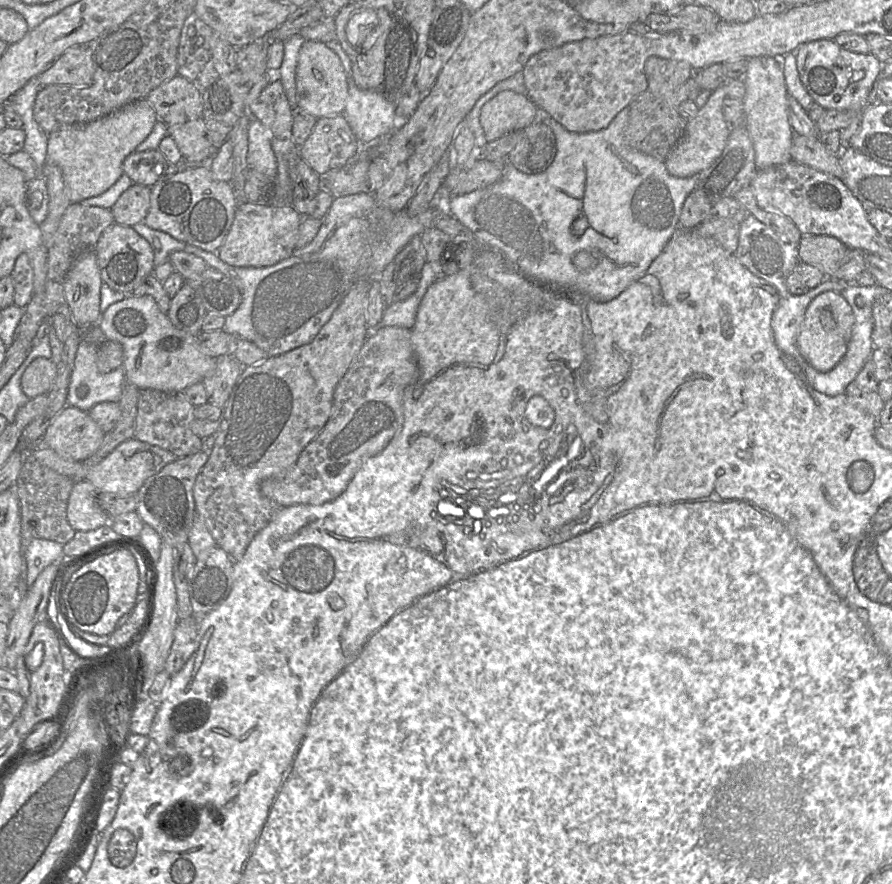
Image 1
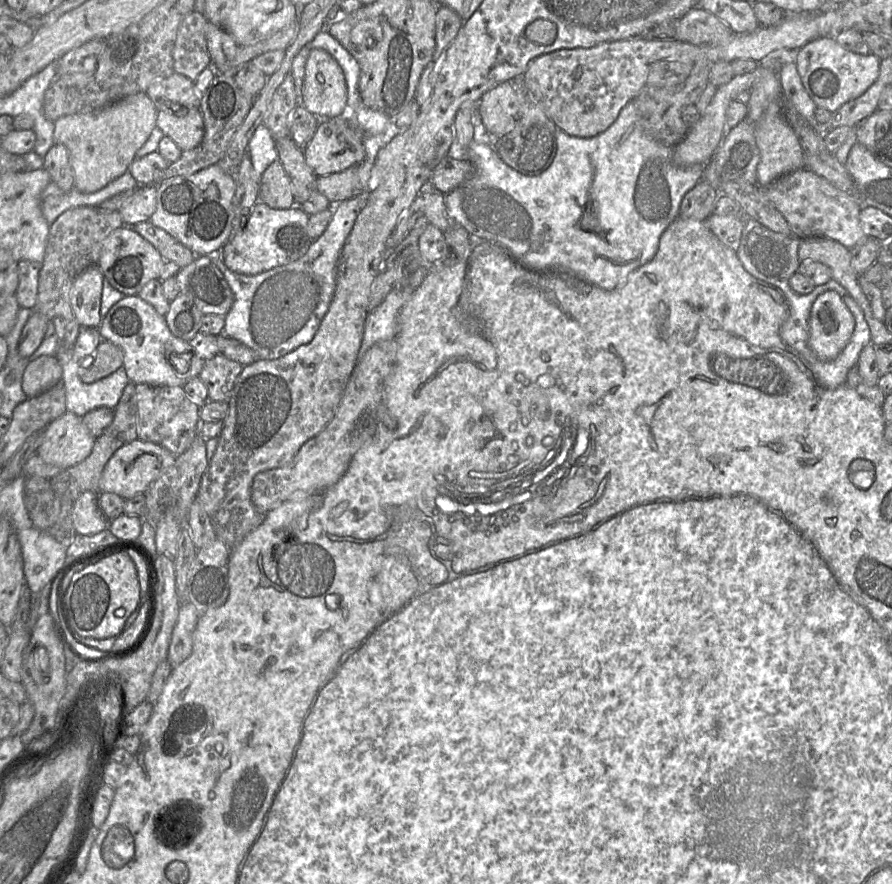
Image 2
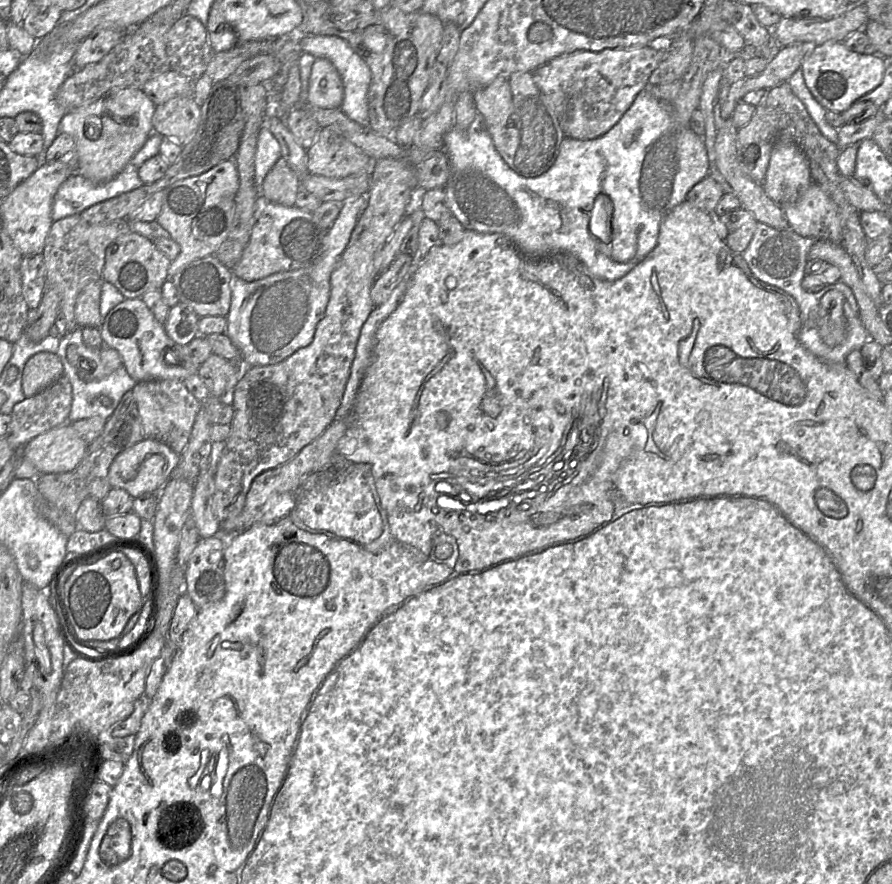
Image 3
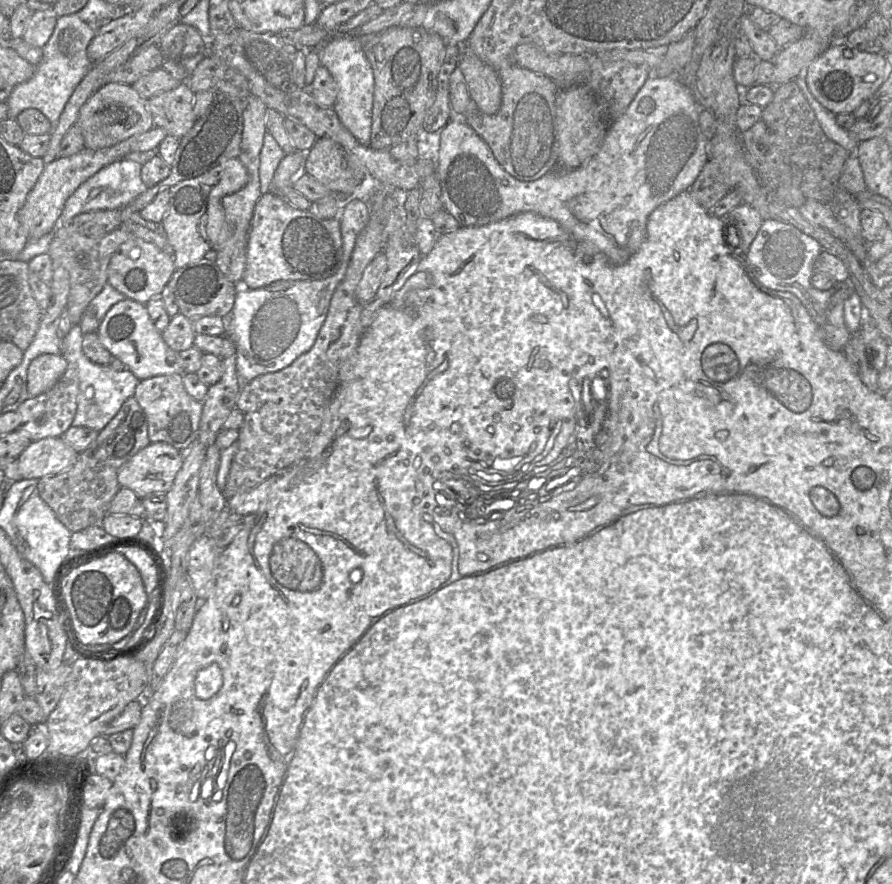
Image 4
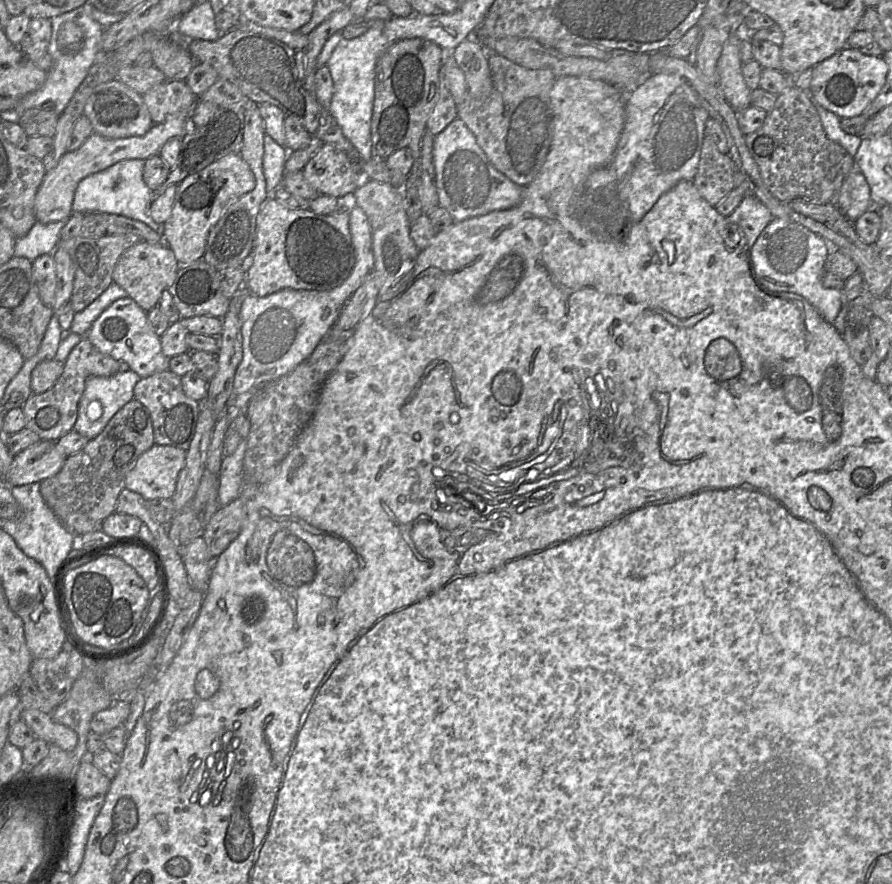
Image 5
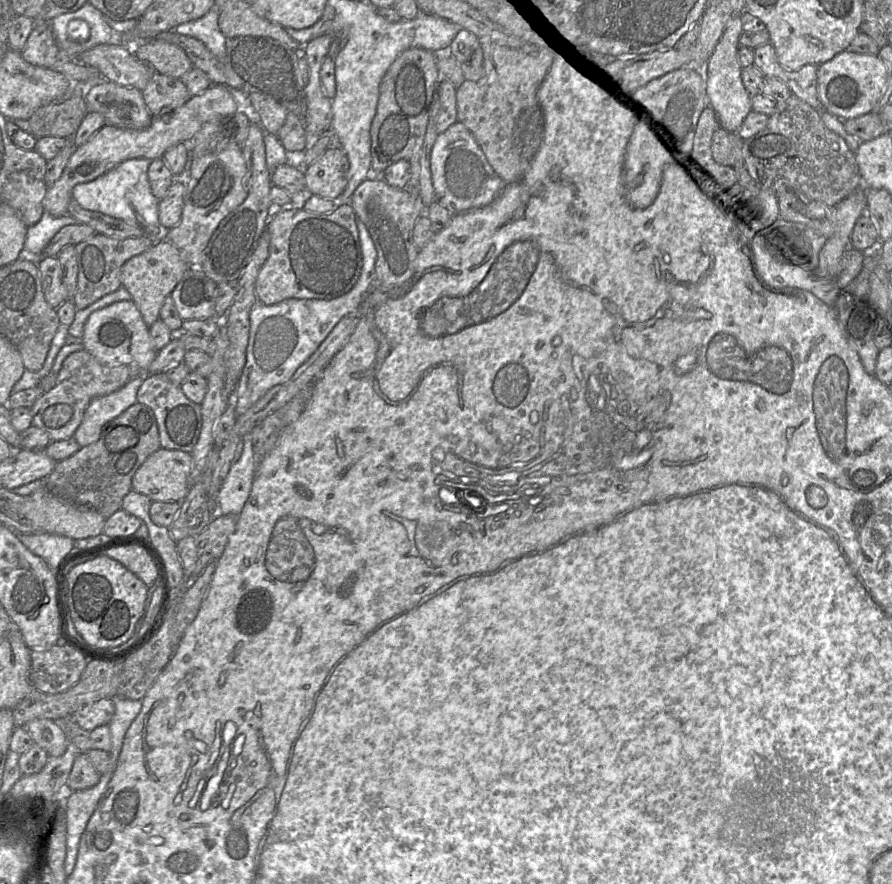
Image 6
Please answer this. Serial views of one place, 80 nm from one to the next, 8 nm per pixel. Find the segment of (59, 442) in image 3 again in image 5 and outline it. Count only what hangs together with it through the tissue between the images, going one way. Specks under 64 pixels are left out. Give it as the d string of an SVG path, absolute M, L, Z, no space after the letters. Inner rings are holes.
M41 439L13 456L3 480L9 486L40 483L57 474L67 457L55 441Z

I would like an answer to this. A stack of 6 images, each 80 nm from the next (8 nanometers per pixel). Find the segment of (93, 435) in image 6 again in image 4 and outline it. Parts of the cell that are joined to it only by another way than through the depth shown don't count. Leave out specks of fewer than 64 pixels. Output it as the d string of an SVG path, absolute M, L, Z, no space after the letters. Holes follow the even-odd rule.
M73 325L61 340L61 355L68 363L75 364L79 377L77 410L72 426L86 426L99 432L117 414L125 400L134 396L140 380L129 369L117 371L109 365L92 362L82 350L83 336L80 325Z

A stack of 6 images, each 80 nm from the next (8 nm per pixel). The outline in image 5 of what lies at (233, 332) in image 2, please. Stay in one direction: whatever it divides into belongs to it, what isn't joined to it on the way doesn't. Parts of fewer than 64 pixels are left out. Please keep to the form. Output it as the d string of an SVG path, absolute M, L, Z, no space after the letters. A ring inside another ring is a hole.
M354 205L350 210L350 232L356 264L350 277L329 291L283 289L264 297L248 293L241 307L243 358L234 377L234 398L228 409L231 418L246 407L249 395L260 385L278 379L308 358L338 319L351 295L374 269L372 232L364 211Z

